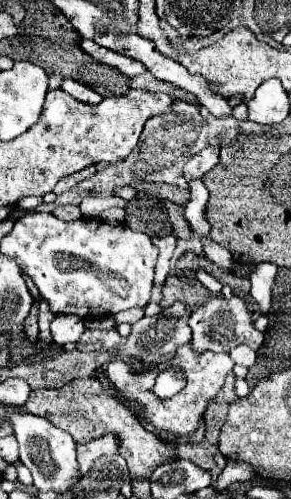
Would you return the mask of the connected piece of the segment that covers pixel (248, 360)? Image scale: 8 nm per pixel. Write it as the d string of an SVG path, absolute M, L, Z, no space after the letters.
M239 345L239 347L235 347L233 351L229 351L229 355L231 355L231 359L233 359L235 363L239 363L239 365L245 365L245 367L251 367L251 365L255 363L255 359L257 359L257 353L255 353L253 349L245 347L245 345Z

